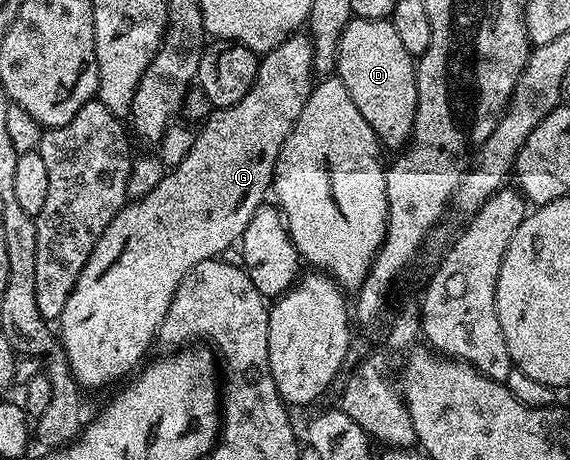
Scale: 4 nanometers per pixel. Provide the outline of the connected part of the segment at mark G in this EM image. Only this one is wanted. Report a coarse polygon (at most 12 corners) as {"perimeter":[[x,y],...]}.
{"perimeter":[[295,32],[104,228],[56,320],[125,379],[186,273],[241,239],[315,81]]}

